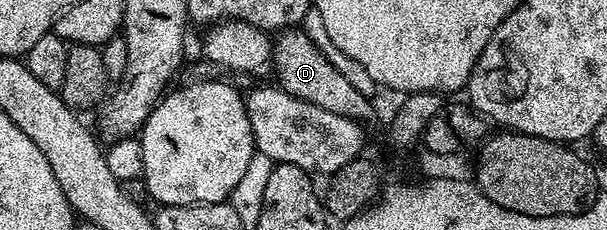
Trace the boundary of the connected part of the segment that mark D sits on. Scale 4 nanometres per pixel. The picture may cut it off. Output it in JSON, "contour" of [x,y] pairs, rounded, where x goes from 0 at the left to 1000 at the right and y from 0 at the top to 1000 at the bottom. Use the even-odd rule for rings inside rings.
{"contour":[[[498,122],[463,130],[453,152],[445,270],[450,291],[455,283],[453,352],[478,417],[524,452],[524,470],[537,470],[537,487],[550,487],[555,504],[588,522],[611,504],[608,413],[583,383],[583,365],[577,365],[575,326],[560,309],[554,291],[555,274],[539,252],[532,213],[517,191],[517,174],[511,174],[511,157]]]}

